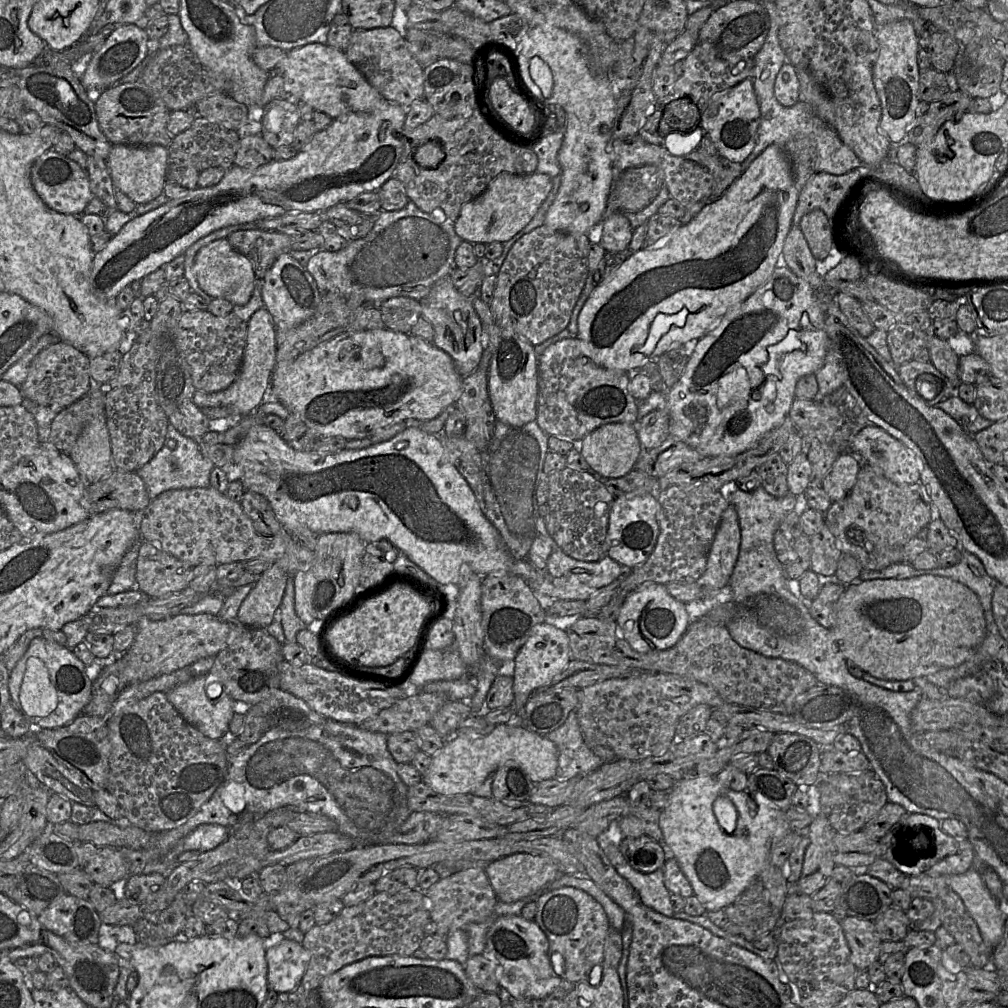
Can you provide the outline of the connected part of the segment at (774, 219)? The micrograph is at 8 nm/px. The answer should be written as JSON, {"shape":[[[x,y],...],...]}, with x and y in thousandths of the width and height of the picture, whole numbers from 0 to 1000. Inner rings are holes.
{"shape":[[[764,144],[736,171],[714,196],[702,200],[685,220],[676,223],[668,232],[662,232],[644,246],[637,246],[626,253],[599,279],[591,283],[578,303],[572,317],[571,335],[576,338],[577,349],[596,364],[622,370],[645,357],[653,359],[656,352],[674,345],[686,337],[692,337],[706,328],[725,306],[737,300],[755,285],[765,275],[769,266],[776,261],[777,244],[787,223],[793,191],[794,188],[789,183],[785,163],[779,150],[774,145]]]}

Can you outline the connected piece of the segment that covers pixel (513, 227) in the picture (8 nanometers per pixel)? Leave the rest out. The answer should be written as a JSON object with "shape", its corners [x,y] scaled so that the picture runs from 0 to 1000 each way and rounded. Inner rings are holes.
{"shape":[[[498,172],[471,197],[460,202],[450,220],[453,233],[468,242],[501,241],[517,229],[530,215],[548,188],[548,177],[533,172],[511,174]]]}

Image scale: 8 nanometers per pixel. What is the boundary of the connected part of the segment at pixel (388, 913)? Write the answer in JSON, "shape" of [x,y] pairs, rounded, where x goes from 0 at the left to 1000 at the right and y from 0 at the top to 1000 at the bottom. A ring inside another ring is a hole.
{"shape":[[[413,882],[392,887],[373,885],[355,898],[341,900],[326,916],[313,917],[302,926],[299,938],[305,943],[307,952],[298,977],[314,982],[322,969],[364,949],[407,949],[423,929],[421,919],[426,914],[425,892]]]}

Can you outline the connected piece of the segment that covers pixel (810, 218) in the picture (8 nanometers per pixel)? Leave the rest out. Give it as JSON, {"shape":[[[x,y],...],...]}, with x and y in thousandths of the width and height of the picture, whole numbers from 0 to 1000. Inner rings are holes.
{"shape":[[[814,208],[799,212],[793,226],[810,258],[818,257],[829,243],[829,223]]]}

